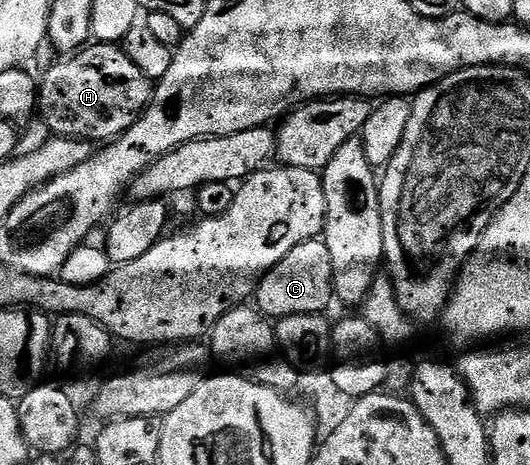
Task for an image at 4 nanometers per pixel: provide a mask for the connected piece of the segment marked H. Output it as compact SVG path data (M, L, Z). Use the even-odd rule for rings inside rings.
M91 44L72 53L64 62L51 66L37 86L37 110L52 135L106 144L126 132L147 109L153 93L153 82L129 60L123 49L115 44Z

